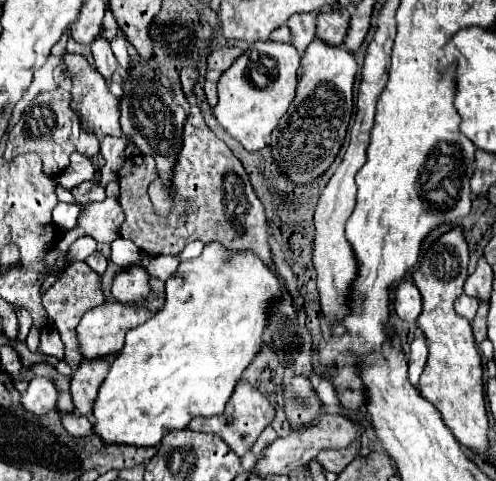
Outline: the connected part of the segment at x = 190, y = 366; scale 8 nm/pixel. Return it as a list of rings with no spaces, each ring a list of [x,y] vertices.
[[[209,242],[205,244],[203,252],[199,258],[195,260],[187,260],[187,262],[181,262],[177,272],[165,282],[165,292],[167,292],[167,298],[165,298],[165,304],[163,308],[153,314],[145,324],[137,326],[137,328],[131,328],[127,332],[127,338],[125,338],[125,346],[123,350],[117,354],[117,358],[113,360],[111,368],[109,368],[109,374],[105,378],[105,382],[101,384],[99,388],[99,396],[97,396],[97,402],[95,402],[95,408],[93,408],[93,416],[95,416],[95,434],[103,438],[103,442],[107,444],[129,444],[129,446],[157,446],[161,442],[161,438],[165,436],[165,430],[181,430],[181,428],[187,428],[189,426],[189,420],[197,418],[197,416],[217,416],[225,410],[225,404],[229,402],[229,396],[233,396],[235,392],[235,386],[239,382],[239,378],[243,376],[243,372],[249,368],[249,364],[253,362],[253,358],[259,354],[259,350],[263,348],[263,340],[261,340],[261,334],[265,332],[267,328],[267,322],[269,322],[269,316],[271,316],[271,310],[273,306],[283,298],[283,290],[281,290],[281,282],[279,278],[275,276],[275,272],[259,258],[255,256],[253,252],[249,250],[227,250],[225,246],[217,244],[217,242]]]

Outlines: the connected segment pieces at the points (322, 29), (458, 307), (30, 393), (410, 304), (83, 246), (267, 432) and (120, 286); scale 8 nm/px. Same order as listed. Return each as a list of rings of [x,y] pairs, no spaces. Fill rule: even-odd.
[[[327,10],[321,12],[317,18],[317,38],[325,40],[327,44],[341,46],[345,42],[347,30],[349,30],[349,12],[347,10]]]
[[[461,294],[459,298],[457,298],[457,302],[455,302],[455,312],[459,314],[459,316],[463,316],[465,320],[473,320],[473,316],[475,316],[475,312],[477,312],[477,306],[479,306],[479,302],[475,300],[475,298],[471,298],[471,296],[467,296],[467,294]]]
[[[37,376],[29,382],[27,392],[21,396],[21,404],[25,410],[33,414],[45,414],[55,410],[59,400],[59,388],[53,380],[45,380],[45,376]]]
[[[401,282],[395,288],[393,306],[395,306],[395,312],[401,320],[415,322],[421,314],[421,308],[423,308],[423,300],[421,300],[417,286],[413,282]]]
[[[83,236],[83,238],[77,238],[73,244],[71,244],[71,248],[69,248],[69,252],[67,252],[67,258],[69,260],[85,260],[89,254],[93,254],[95,252],[95,240],[91,238],[91,236]]]
[[[267,426],[267,428],[261,432],[261,436],[257,438],[257,442],[253,444],[251,450],[253,450],[257,456],[261,456],[261,452],[263,452],[275,438],[277,438],[277,432],[275,432],[271,426]]]
[[[131,266],[121,270],[113,282],[113,296],[123,304],[141,304],[149,300],[149,272],[143,266]]]

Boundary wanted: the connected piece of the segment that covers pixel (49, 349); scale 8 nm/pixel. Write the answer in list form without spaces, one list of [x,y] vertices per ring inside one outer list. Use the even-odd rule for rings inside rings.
[[[57,330],[45,332],[45,336],[41,336],[41,346],[39,346],[39,350],[41,350],[43,354],[51,354],[51,356],[55,356],[55,358],[61,360],[61,358],[65,356],[65,346],[61,344],[59,332],[57,332]]]

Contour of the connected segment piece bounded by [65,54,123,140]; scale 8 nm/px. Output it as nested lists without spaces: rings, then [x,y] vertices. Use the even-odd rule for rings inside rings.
[[[67,54],[65,64],[67,64],[67,68],[71,72],[71,78],[73,78],[71,108],[73,108],[73,112],[77,112],[77,116],[81,120],[81,128],[85,128],[85,132],[93,132],[99,140],[105,138],[105,136],[123,136],[121,124],[119,124],[121,112],[117,112],[119,100],[109,92],[107,82],[103,80],[103,76],[97,74],[97,70],[93,70],[87,64],[87,60],[79,54]]]

